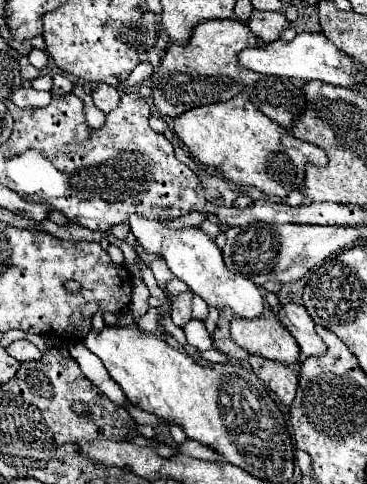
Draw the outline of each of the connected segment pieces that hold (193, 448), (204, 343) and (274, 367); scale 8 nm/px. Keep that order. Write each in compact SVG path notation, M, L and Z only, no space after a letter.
M185 440L183 444L179 444L179 452L195 456L195 458L203 458L203 460L219 460L221 458L215 450L211 450L209 446L205 446L201 442L195 442L195 440Z
M189 320L185 326L185 336L187 336L187 342L191 346L195 346L197 350L209 350L213 346L213 340L209 336L209 332L205 330L203 322L201 320Z
M249 356L247 362L251 364L251 370L261 378L261 382L275 392L275 396L281 400L283 406L291 406L297 390L297 376L293 370L285 364L275 364L273 360L263 360L261 356Z

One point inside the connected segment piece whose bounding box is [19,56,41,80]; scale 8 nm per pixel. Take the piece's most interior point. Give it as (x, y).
(28, 72)

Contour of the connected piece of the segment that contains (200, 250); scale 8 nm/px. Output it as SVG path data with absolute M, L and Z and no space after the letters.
M139 216L129 218L131 232L135 234L137 242L151 254L159 254L165 258L169 270L183 280L197 296L201 296L207 306L217 308L219 312L223 308L231 308L235 318L257 318L263 314L263 294L261 290L247 278L231 274L225 268L221 250L215 246L215 240L211 240L201 228L167 228L167 222L161 220L145 220Z

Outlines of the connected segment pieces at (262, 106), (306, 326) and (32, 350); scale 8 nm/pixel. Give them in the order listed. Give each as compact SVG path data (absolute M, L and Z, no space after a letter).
M227 18L227 20L209 20L195 26L193 38L187 46L169 44L161 66L153 72L153 102L161 116L179 116L189 108L229 100L239 92L249 92L251 102L271 120L281 124L285 130L291 130L295 120L303 114L307 100L303 90L293 86L289 78L265 76L253 70L247 70L239 64L237 54L245 48L259 48L261 42L251 34L247 24Z
M295 302L281 304L273 314L291 332L291 336L297 340L305 356L319 356L319 352L323 352L323 340L319 340L315 332L315 324L301 304Z
M15 340L7 346L7 354L13 356L19 362L29 362L29 360L39 360L43 354L39 352L39 348L35 344L31 344L29 340Z

